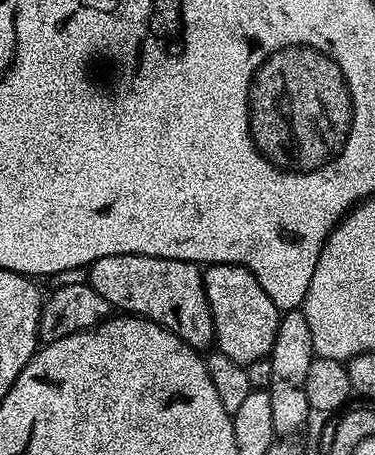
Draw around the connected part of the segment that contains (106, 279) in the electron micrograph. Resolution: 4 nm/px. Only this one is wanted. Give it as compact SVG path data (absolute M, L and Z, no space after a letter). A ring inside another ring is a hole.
M140 254L109 256L93 260L88 265L88 282L92 290L96 290L96 294L100 294L100 298L104 298L104 302L108 302L111 309L122 314L143 316L146 320L161 324L188 346L206 350L214 344L214 323L210 317L202 274L203 269L199 265L189 264L186 260L169 260L159 256L141 256Z

